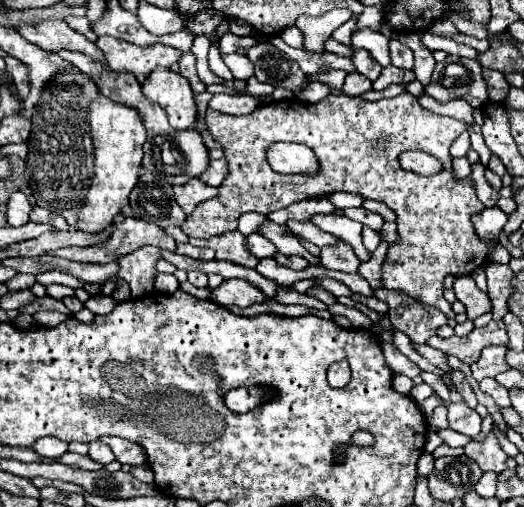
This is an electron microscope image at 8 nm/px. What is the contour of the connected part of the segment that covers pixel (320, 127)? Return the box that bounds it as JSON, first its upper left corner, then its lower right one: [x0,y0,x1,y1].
[181,92,491,318]

